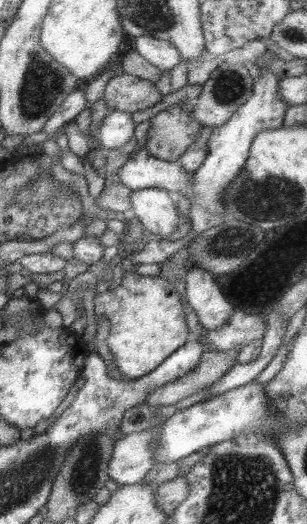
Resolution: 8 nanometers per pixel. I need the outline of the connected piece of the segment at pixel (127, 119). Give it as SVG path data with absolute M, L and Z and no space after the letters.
M110 110L110 113L101 119L97 126L99 146L109 150L127 144L133 136L135 123L131 120L131 114L125 111Z

